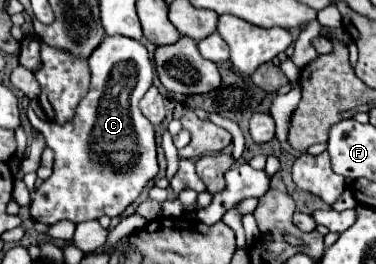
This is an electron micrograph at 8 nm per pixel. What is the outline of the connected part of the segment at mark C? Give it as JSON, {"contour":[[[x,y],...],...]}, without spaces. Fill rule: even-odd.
{"contour":[[[104,35],[102,43],[100,43],[100,45],[92,51],[92,55],[90,55],[90,73],[92,73],[90,91],[88,91],[88,95],[82,99],[82,103],[78,105],[76,117],[74,117],[70,123],[66,123],[66,125],[56,125],[56,123],[52,123],[52,121],[40,121],[31,107],[28,106],[27,108],[26,114],[28,119],[30,119],[30,124],[34,125],[34,127],[44,135],[46,145],[54,151],[54,173],[32,193],[32,205],[30,205],[30,217],[32,217],[32,221],[40,221],[40,223],[50,223],[50,225],[54,225],[54,223],[58,223],[60,219],[68,219],[68,221],[74,221],[74,223],[82,223],[82,221],[98,219],[98,217],[102,217],[102,215],[116,217],[116,215],[124,213],[130,203],[136,201],[136,197],[138,197],[140,191],[146,187],[146,183],[148,183],[150,179],[154,179],[154,175],[158,173],[154,127],[152,127],[152,123],[150,123],[150,121],[140,113],[140,109],[138,109],[138,101],[140,101],[142,95],[152,87],[152,77],[154,77],[154,75],[152,75],[152,63],[150,63],[150,57],[148,57],[146,47],[144,47],[140,41],[134,41],[134,39],[130,39],[130,37],[122,37],[122,35],[110,37],[110,35]]]}

